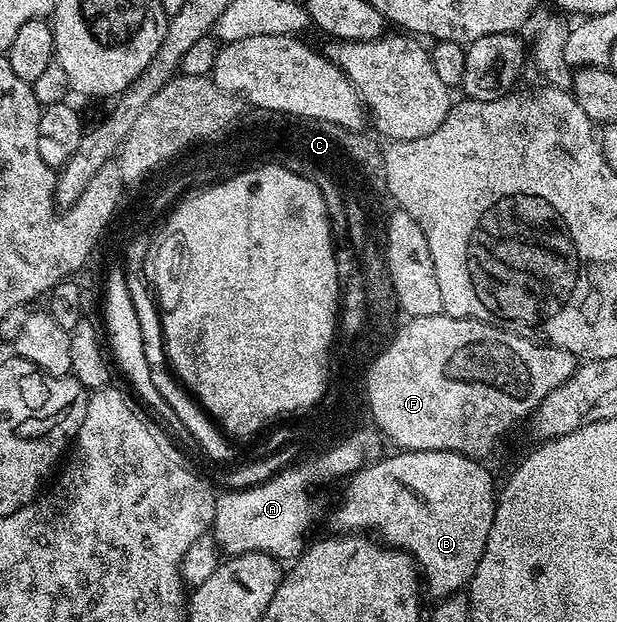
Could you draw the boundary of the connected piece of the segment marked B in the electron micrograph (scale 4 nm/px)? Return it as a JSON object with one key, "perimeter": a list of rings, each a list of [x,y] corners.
{"perimeter":[[[400,450],[395,454],[399,455],[376,459],[346,480],[347,488],[335,507],[336,528],[343,533],[374,533],[386,546],[406,551],[415,560],[426,590],[428,587],[435,597],[462,592],[485,553],[495,516],[497,483],[495,487],[478,458],[456,451]]]}

